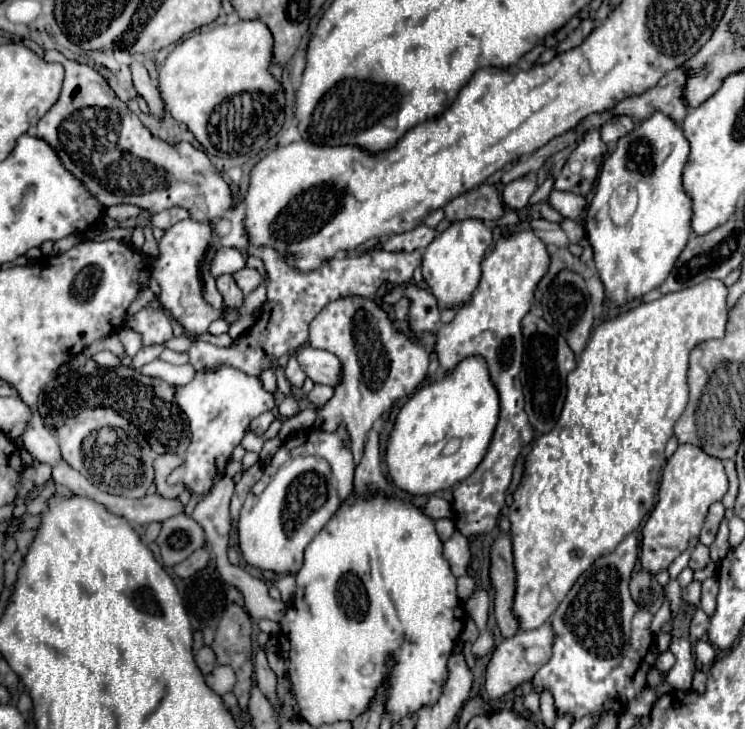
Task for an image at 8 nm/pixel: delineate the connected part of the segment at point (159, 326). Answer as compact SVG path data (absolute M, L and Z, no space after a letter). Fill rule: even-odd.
M153 303L131 317L131 327L143 335L143 345L155 345L173 337L173 329L163 311Z

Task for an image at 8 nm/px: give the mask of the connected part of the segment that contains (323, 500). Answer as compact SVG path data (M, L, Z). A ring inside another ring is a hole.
M339 425L335 433L311 428L291 435L282 443L271 463L265 467L263 477L249 491L239 517L239 547L249 565L289 575L295 575L301 569L303 549L339 509L353 487L355 463L351 451L345 446L344 440L347 439L345 425ZM287 525L289 531L293 527L295 533L285 533Z

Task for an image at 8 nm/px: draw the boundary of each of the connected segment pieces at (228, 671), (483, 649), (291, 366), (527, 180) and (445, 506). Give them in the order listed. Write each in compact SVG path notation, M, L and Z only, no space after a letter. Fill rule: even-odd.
M217 665L217 667L213 669L213 673L209 673L209 677L205 677L205 681L207 681L207 685L209 685L215 693L225 695L225 693L231 691L233 685L235 685L235 673L233 673L233 669L231 669L229 665Z
M483 631L481 637L472 644L472 654L476 658L481 658L485 653L489 653L489 649L493 647L493 639L491 639L491 633L489 631Z
M289 357L289 363L287 363L285 371L287 371L287 379L289 379L289 383L291 383L293 387L301 387L301 385L303 385L305 373L301 371L301 367L299 367L299 363L297 363L295 357Z
M527 173L521 179L515 179L503 187L503 201L507 207L519 211L529 203L529 197L537 189L537 177L535 173Z
M433 495L423 509L425 509L425 513L427 513L431 519L443 519L443 517L451 519L451 517L453 517L453 507L451 507L451 503L445 501L443 497L437 497L437 495Z

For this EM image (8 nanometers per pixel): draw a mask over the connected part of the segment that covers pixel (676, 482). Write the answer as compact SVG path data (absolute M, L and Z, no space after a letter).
M679 445L673 457L663 467L659 499L643 527L641 539L643 569L651 573L667 569L671 561L689 547L689 541L693 537L699 537L699 531L705 523L711 503L721 501L725 493L727 475L723 469L723 461L717 461L717 457L709 457L703 449L697 449L697 445Z

